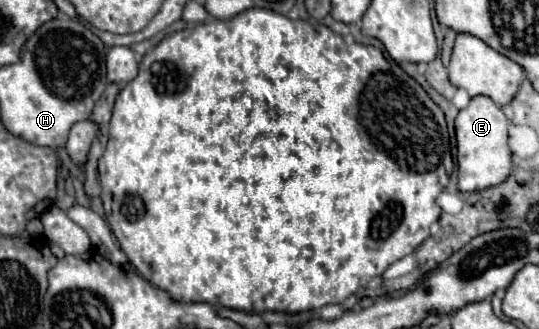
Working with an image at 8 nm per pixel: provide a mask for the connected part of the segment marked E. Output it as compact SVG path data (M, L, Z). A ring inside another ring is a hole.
M484 95L470 99L470 105L456 117L456 139L458 139L458 189L460 191L482 191L486 187L506 181L512 169L508 149L508 119L502 109Z

